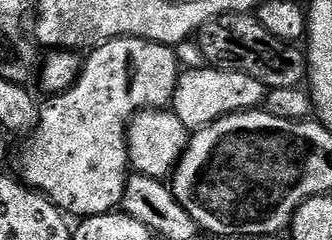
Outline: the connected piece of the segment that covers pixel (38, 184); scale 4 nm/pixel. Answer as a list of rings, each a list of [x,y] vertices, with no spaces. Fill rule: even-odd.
[[[130,36],[108,40],[92,49],[84,57],[76,82],[65,92],[50,95],[49,101],[40,105],[39,119],[21,152],[21,183],[49,197],[70,217],[84,218],[114,211],[121,203],[125,181],[131,172],[125,141],[129,121],[136,112],[146,108],[164,109],[172,105],[179,75],[177,56],[173,52],[176,51],[170,45]]]

